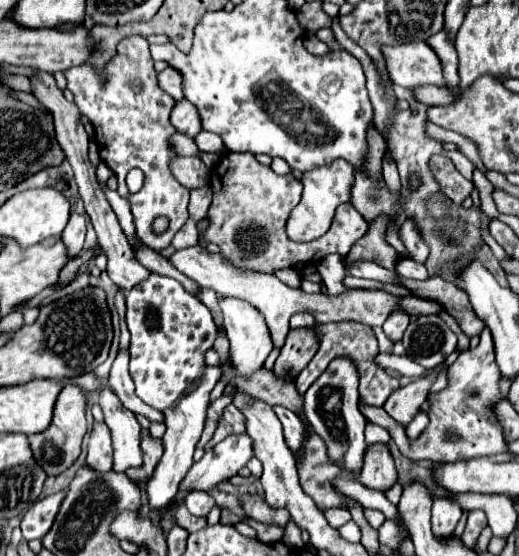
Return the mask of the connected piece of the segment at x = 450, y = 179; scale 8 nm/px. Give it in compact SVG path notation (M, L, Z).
M444 155L432 157L432 159L430 159L430 169L432 169L432 173L436 175L438 183L442 185L442 191L446 193L446 197L448 197L452 203L462 205L462 201L472 195L472 189L474 189L472 181L464 179L464 177L456 171L456 167L452 165L452 161L446 159Z

